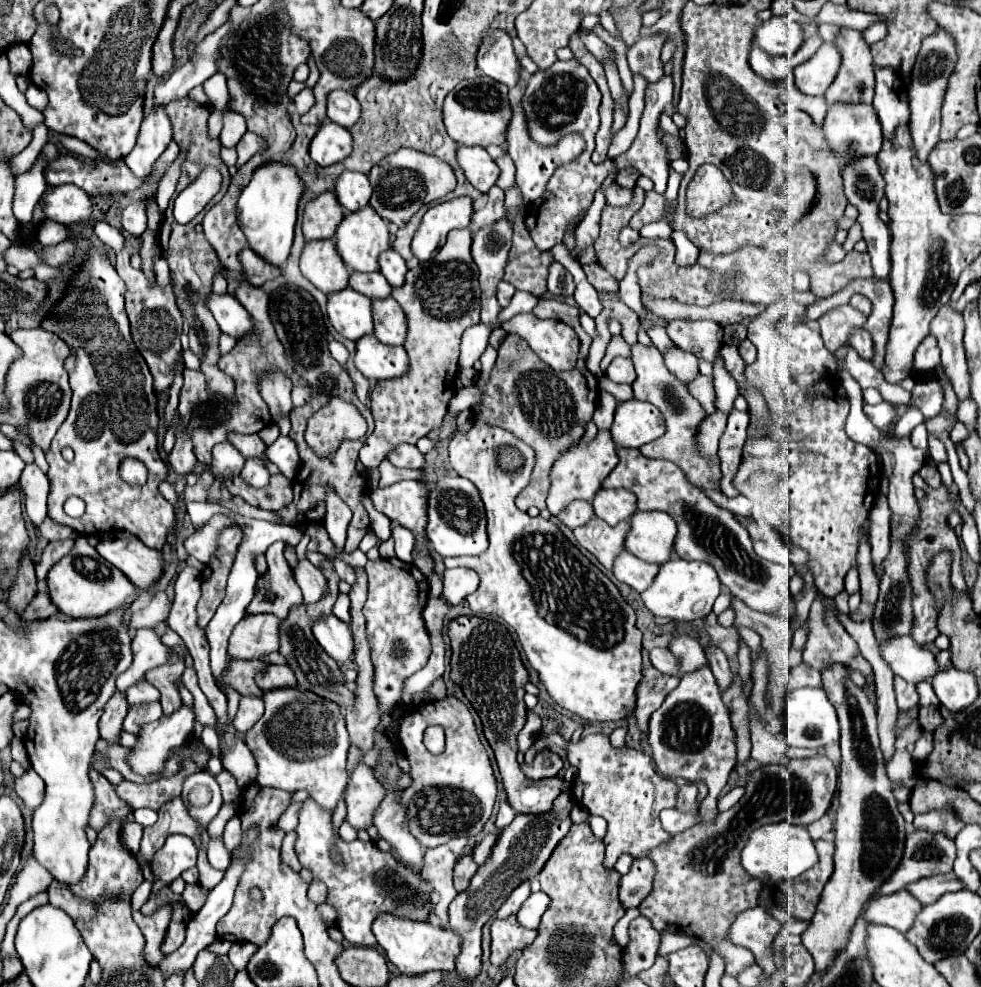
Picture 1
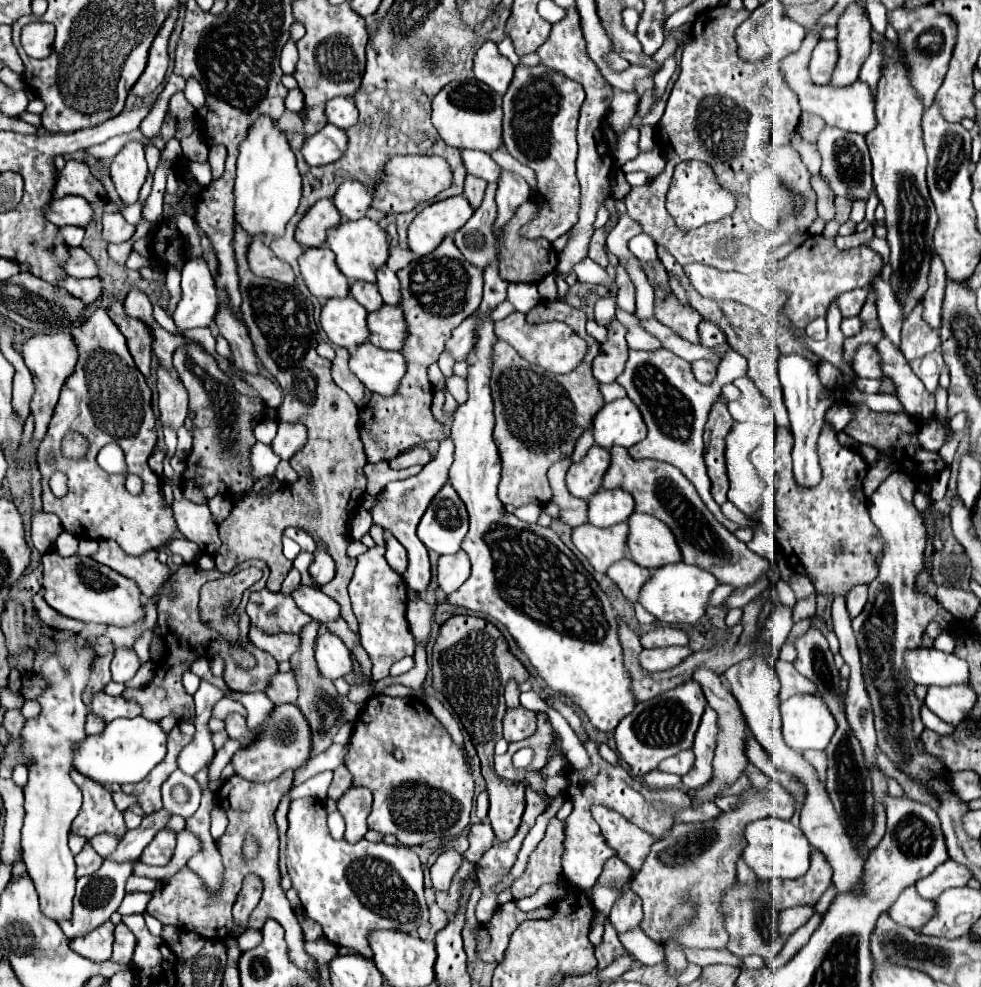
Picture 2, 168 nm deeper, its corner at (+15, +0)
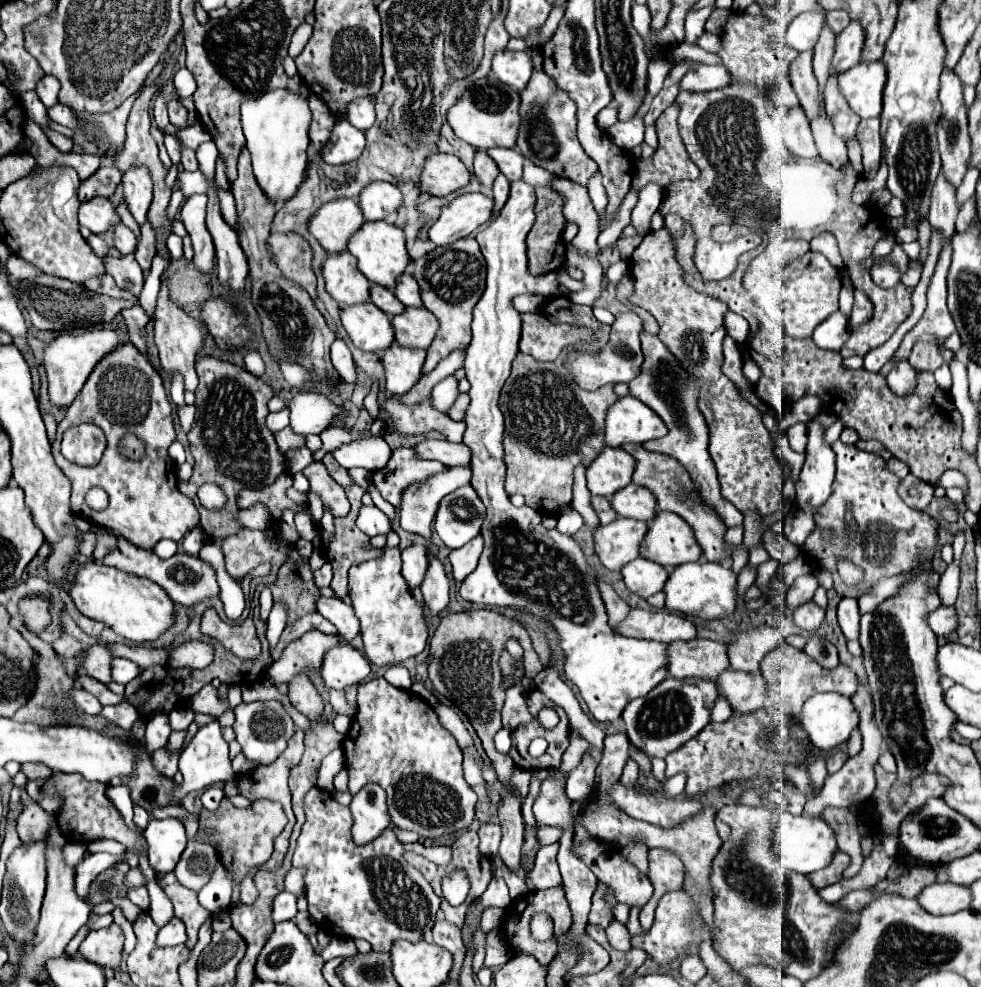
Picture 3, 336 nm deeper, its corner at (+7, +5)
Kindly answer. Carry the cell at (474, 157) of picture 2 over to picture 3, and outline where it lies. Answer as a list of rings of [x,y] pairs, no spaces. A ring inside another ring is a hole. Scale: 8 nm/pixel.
[[[494,147],[488,149],[488,155],[496,161],[498,169],[510,179],[510,181],[520,181],[522,179],[522,165],[524,165],[524,155],[516,149],[502,149]]]

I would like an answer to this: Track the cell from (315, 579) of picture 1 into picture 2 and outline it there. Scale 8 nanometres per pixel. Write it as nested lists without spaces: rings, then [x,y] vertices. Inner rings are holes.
[[[298,586],[292,592],[292,598],[296,602],[296,606],[306,612],[308,616],[312,616],[318,622],[328,622],[340,616],[340,606],[336,606],[336,602],[332,598],[328,598],[320,588],[316,586]]]

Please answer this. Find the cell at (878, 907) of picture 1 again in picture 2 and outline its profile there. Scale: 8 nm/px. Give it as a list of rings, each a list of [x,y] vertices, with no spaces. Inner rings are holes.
[[[908,886],[900,892],[898,900],[886,910],[886,914],[900,926],[908,926],[912,930],[924,926],[928,918],[934,914],[934,902],[924,900],[916,894],[914,886]]]

